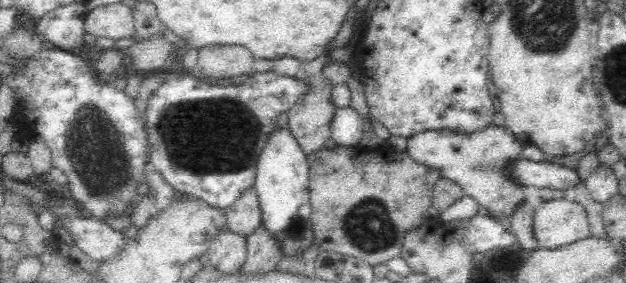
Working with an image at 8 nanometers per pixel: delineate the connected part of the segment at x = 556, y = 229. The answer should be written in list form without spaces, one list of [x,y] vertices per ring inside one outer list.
[[[564,198],[545,200],[534,209],[533,232],[544,249],[558,249],[592,236],[585,209],[578,201]]]

